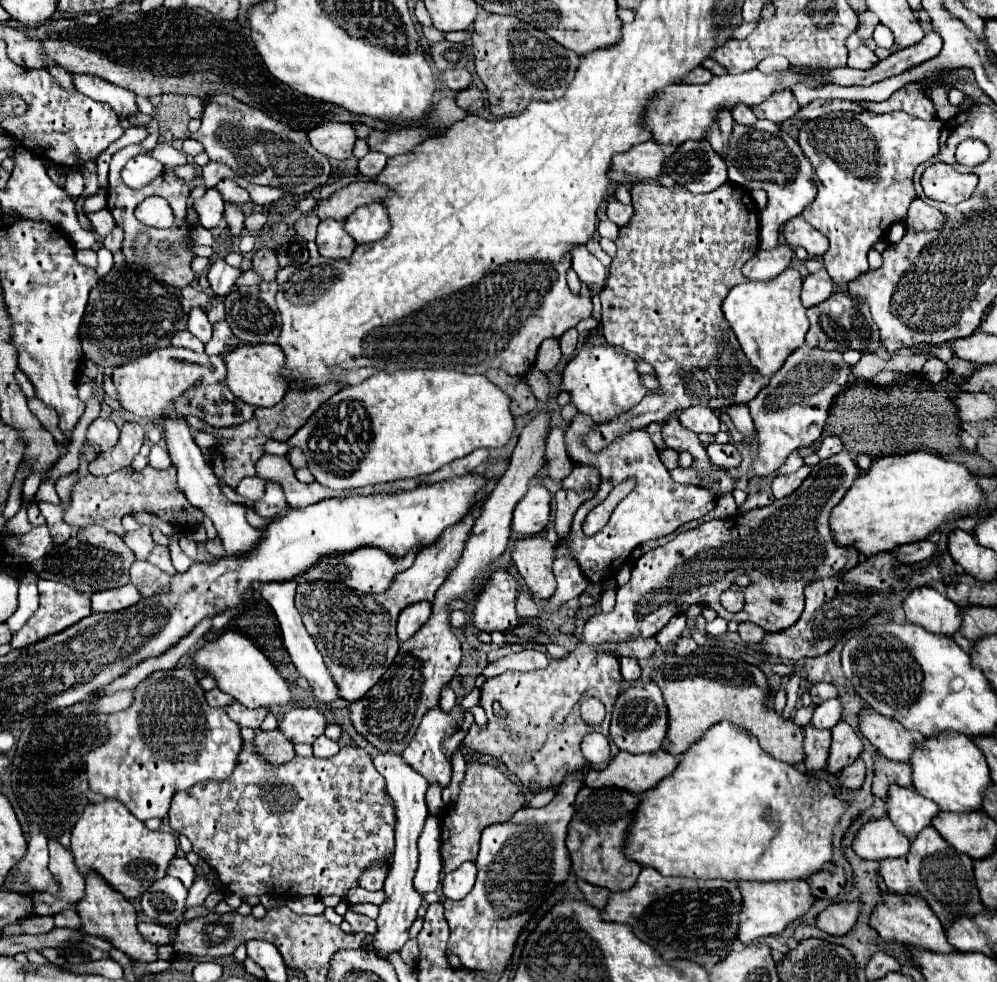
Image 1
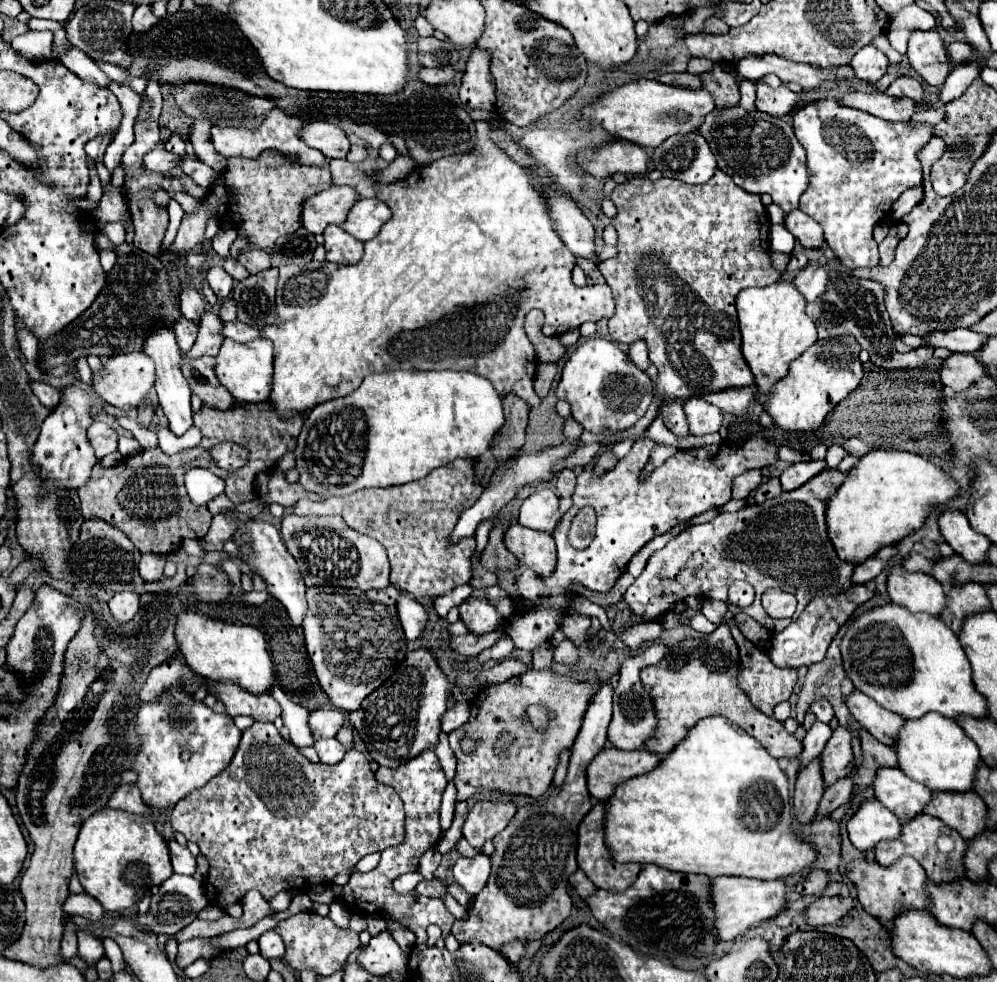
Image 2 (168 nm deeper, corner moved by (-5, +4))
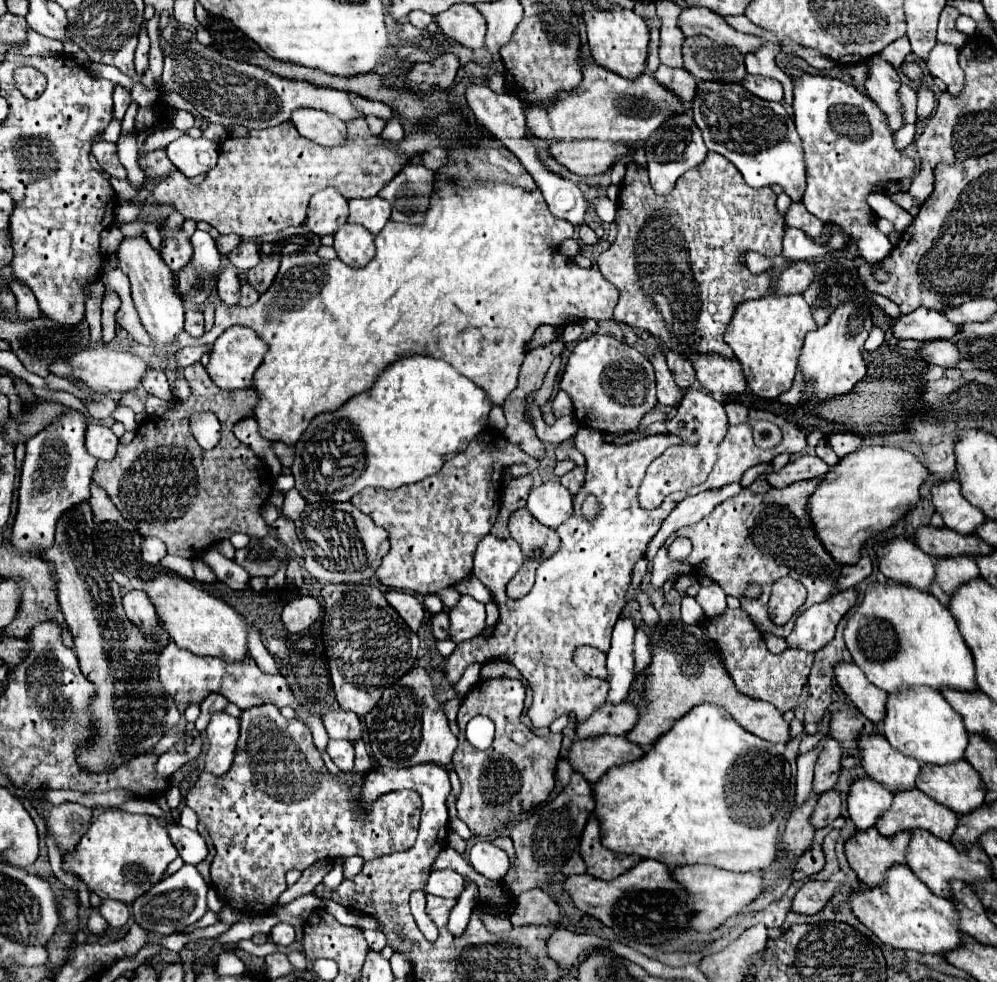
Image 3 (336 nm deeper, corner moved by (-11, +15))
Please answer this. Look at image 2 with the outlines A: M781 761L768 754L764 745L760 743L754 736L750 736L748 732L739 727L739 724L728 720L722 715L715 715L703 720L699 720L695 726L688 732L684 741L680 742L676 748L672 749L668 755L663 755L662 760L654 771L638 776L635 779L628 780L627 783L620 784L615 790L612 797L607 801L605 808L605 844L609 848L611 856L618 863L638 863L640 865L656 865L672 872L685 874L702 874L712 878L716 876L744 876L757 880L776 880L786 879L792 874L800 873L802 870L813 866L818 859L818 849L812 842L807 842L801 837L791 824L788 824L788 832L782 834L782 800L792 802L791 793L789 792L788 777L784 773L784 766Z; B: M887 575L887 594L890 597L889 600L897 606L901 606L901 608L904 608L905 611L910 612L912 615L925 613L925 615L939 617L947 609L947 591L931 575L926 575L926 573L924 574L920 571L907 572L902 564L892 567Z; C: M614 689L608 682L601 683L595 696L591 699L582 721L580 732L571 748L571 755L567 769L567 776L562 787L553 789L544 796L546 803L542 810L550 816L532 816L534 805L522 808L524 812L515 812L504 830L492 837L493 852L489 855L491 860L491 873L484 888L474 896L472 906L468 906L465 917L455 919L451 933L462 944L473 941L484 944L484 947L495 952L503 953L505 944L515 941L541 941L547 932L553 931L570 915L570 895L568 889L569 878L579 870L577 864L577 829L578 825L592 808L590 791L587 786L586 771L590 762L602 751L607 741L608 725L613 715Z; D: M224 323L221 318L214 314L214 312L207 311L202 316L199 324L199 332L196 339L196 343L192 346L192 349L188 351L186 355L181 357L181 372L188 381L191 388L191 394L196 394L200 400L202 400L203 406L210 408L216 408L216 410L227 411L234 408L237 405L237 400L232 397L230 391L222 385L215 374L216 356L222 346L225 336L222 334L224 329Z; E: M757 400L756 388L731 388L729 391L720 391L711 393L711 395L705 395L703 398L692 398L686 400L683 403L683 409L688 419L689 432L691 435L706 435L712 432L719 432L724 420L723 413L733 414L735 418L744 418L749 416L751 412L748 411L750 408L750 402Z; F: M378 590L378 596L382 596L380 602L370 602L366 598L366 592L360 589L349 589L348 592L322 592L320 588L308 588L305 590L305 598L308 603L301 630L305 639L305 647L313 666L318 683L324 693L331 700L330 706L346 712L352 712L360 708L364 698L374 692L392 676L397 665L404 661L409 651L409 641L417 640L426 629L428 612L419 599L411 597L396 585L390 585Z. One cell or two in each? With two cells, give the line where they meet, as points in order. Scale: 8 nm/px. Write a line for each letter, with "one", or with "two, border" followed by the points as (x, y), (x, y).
A: one
B: one
C: one
D: two, border (185, 356), (204, 354), (215, 356)
E: two, border (702, 399), (715, 405), (722, 413)
F: two, border (403, 591), (395, 600), (395, 607), (407, 642)

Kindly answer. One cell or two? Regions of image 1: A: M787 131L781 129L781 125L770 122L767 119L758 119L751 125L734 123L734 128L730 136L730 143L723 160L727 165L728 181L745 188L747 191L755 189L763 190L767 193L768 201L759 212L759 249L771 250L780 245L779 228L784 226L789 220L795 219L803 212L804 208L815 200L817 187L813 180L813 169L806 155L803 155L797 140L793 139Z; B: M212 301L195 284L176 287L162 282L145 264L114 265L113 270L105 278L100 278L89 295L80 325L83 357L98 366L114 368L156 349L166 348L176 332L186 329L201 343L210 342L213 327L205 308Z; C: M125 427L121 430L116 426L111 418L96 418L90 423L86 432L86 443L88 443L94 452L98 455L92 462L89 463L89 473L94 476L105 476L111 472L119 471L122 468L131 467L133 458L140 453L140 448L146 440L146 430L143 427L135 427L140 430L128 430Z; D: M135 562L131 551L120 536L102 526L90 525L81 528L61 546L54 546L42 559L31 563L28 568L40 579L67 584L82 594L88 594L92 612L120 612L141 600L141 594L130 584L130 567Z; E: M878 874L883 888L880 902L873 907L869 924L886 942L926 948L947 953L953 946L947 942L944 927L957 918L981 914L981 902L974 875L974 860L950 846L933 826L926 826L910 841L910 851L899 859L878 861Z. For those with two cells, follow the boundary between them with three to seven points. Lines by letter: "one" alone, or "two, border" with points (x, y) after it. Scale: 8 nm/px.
A: one
B: two, border (204, 308), (195, 306), (188, 313), (186, 320), (187, 328)
C: two, border (120, 430), (117, 441), (109, 449), (102, 451), (98, 455)
D: two, border (129, 583), (127, 582), (124, 585), (104, 591), (96, 591), (90, 597)
E: two, border (883, 888), (885, 887), (897, 894), (917, 894), (935, 914), (943, 927)

